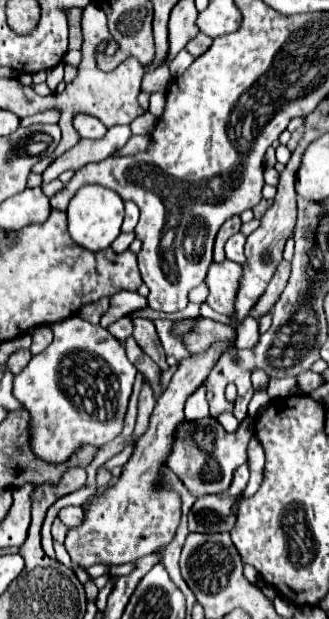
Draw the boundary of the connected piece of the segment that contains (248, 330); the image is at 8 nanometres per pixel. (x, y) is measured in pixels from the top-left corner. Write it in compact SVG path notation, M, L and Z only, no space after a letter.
M206 303L200 306L200 316L222 322L235 328L237 332L235 347L238 349L253 350L260 337L258 320L252 317L245 318L244 320L236 320L233 316L214 312Z

